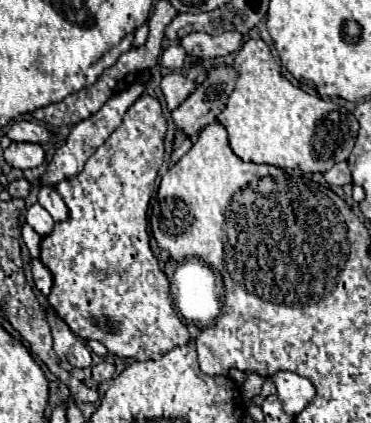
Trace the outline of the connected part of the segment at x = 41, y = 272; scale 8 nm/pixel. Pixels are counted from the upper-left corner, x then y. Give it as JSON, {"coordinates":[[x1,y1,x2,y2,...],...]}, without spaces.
{"coordinates":[[31,260,31,272,33,272,33,280,35,280,35,286,43,292,43,296,49,296,51,292,51,284,53,284,53,278,51,278,51,272,39,262,39,260]]}

